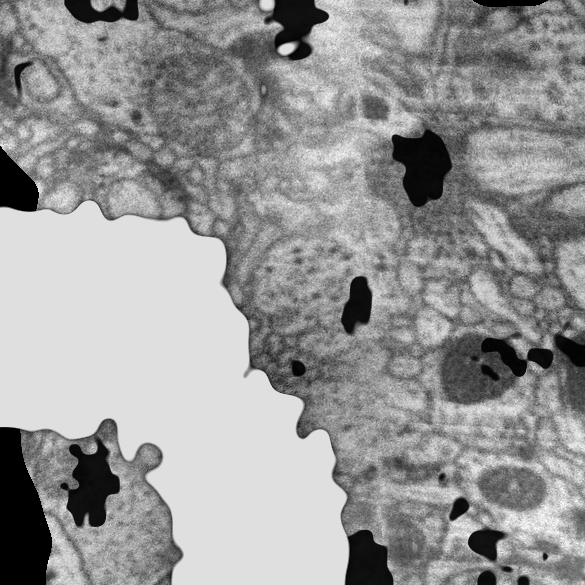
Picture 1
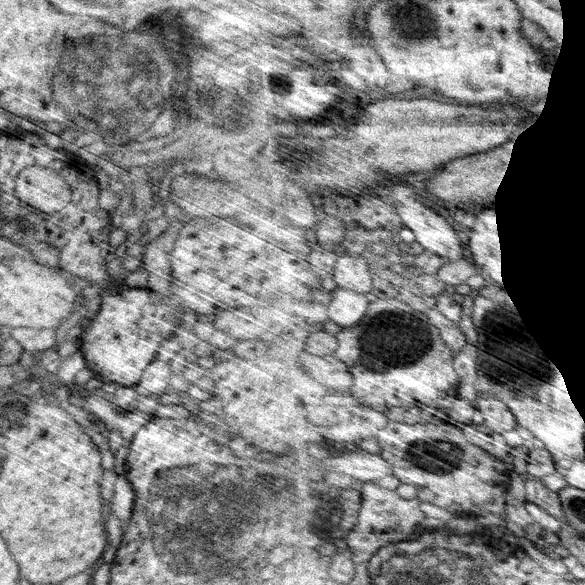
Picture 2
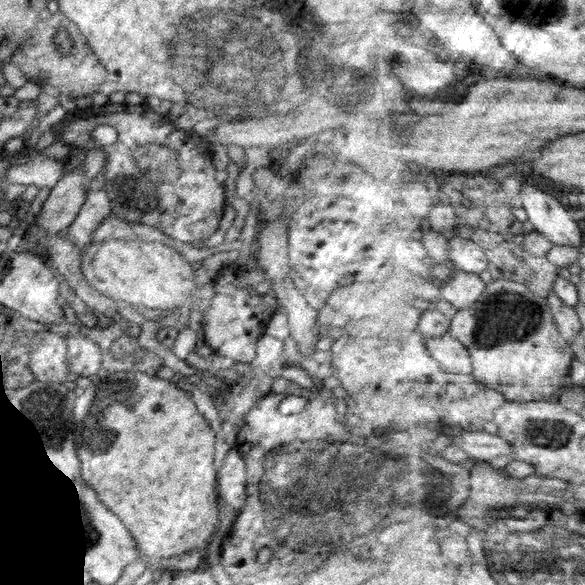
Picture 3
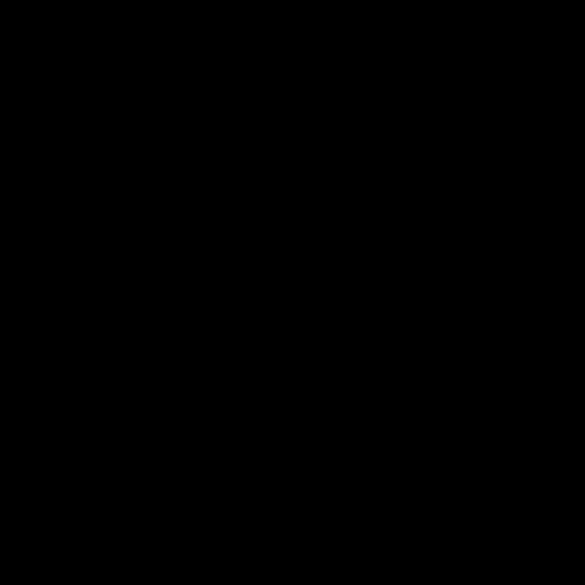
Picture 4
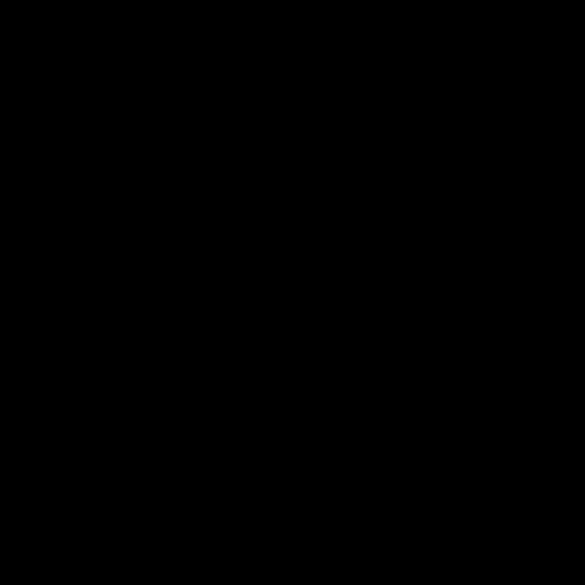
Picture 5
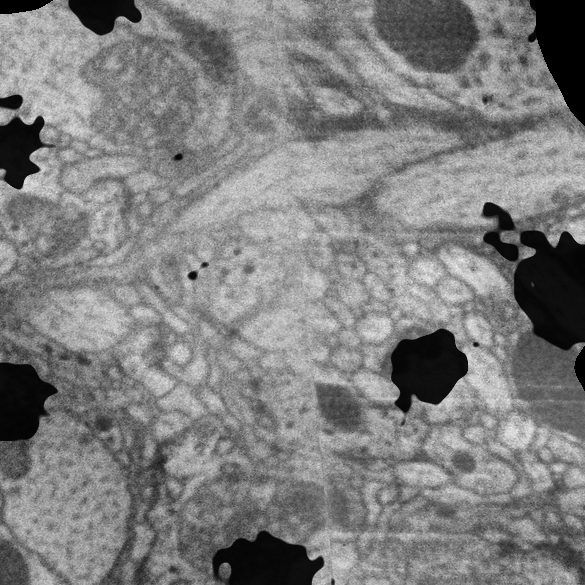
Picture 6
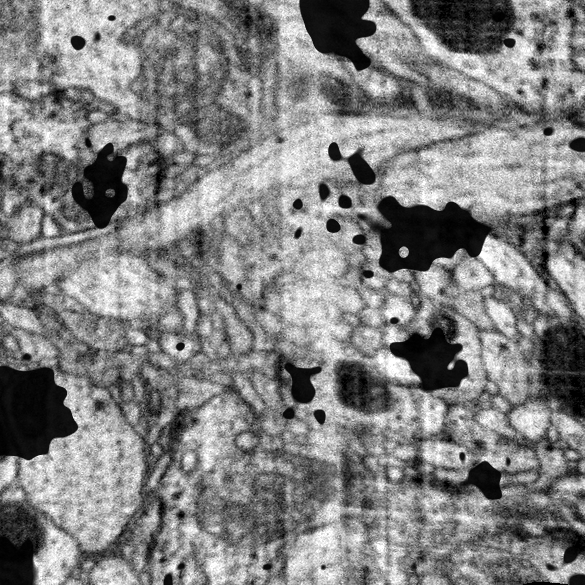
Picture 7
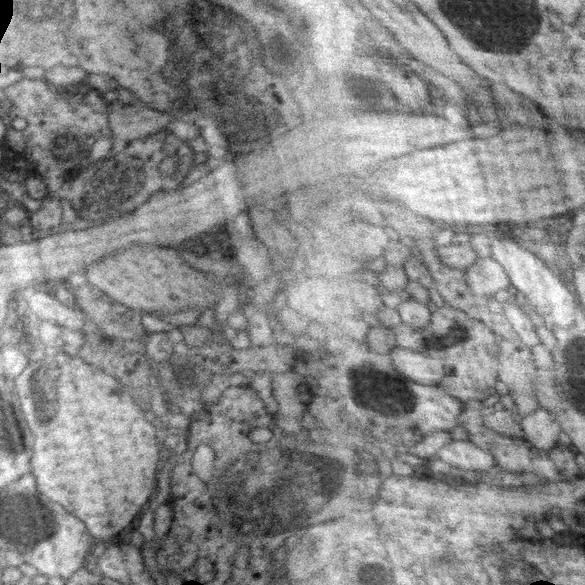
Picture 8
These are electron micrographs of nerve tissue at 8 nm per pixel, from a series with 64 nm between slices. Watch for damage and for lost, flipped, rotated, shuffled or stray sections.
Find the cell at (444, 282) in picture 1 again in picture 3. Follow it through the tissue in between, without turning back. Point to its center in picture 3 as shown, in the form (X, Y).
(467, 254)

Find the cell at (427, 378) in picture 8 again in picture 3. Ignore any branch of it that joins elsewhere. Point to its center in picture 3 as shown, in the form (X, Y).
(449, 351)

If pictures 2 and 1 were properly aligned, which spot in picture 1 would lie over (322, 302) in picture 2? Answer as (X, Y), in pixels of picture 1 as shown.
(408, 328)

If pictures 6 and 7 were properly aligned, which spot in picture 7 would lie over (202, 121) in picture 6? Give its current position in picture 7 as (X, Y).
(234, 90)

